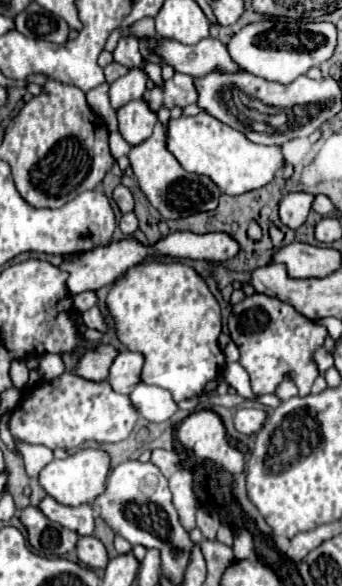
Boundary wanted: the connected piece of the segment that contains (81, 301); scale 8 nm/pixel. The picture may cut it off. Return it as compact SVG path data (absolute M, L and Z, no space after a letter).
M83 291L79 295L75 295L75 307L83 313L87 309L91 309L93 305L97 305L97 291Z

